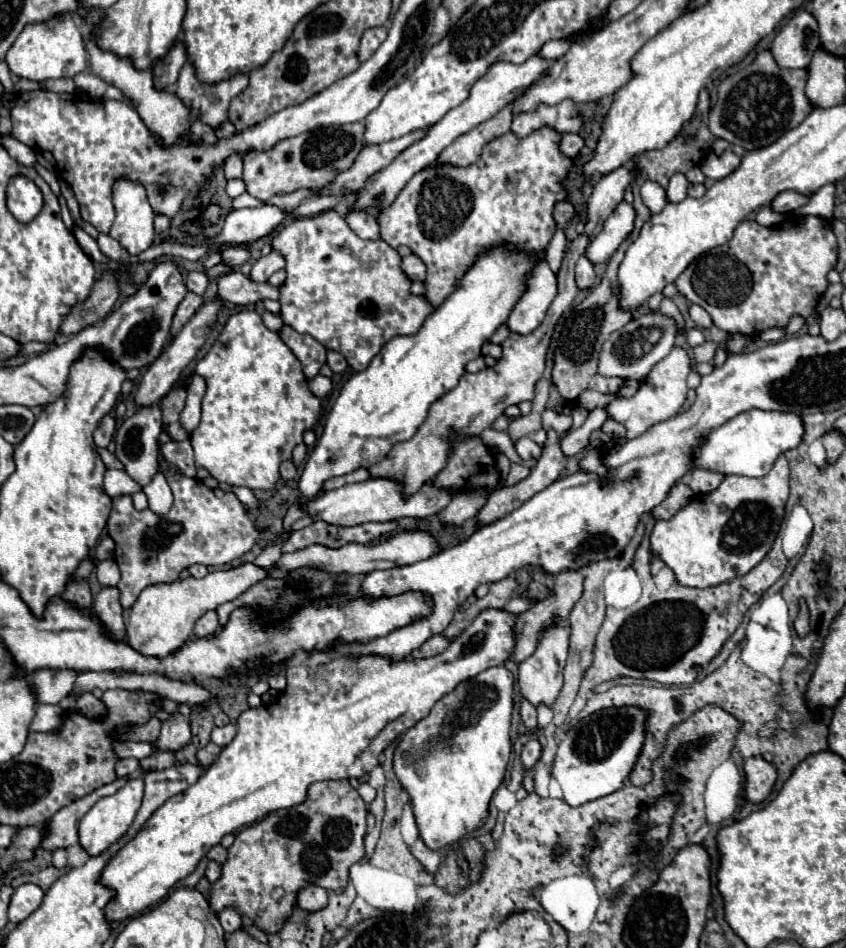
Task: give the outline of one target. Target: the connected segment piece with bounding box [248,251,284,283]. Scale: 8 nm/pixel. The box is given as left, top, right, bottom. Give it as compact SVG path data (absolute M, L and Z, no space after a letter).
M272 251L270 255L260 257L260 259L252 265L248 277L250 277L254 283L266 283L268 277L270 277L274 271L282 269L282 267L284 267L284 257L278 255L276 251Z

